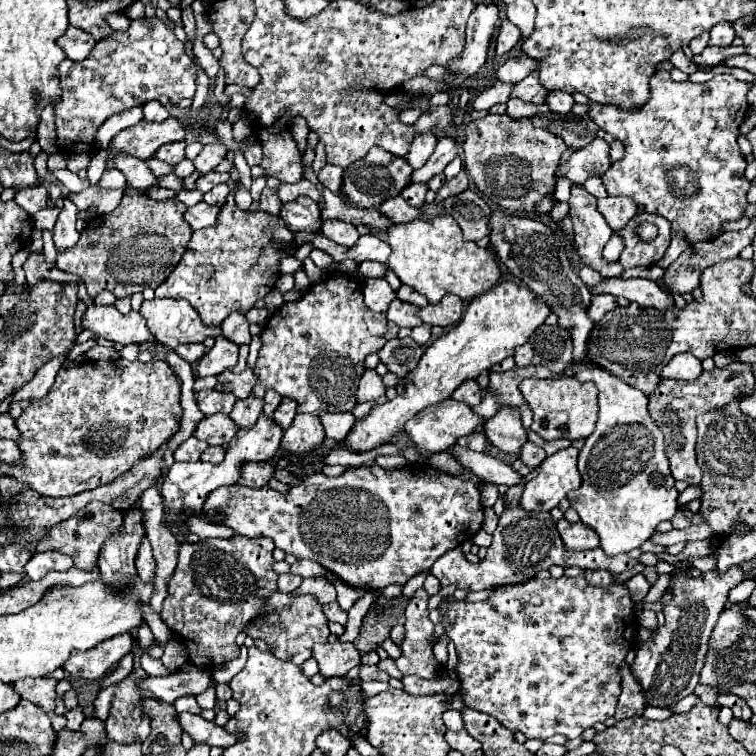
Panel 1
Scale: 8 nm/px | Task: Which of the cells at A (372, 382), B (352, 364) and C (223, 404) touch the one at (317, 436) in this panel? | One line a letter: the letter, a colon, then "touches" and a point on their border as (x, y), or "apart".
A: apart
B: touches (308, 413)
C: apart

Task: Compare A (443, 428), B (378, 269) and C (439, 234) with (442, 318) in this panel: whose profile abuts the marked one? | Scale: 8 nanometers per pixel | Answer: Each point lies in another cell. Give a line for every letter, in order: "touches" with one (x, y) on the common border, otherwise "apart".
A: apart
B: apart
C: touches (445, 295)

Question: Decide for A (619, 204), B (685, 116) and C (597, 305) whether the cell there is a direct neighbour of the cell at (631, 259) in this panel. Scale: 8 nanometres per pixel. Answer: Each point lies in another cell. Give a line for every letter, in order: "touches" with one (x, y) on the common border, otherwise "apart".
A: touches (627, 223)
B: touches (663, 217)
C: apart

